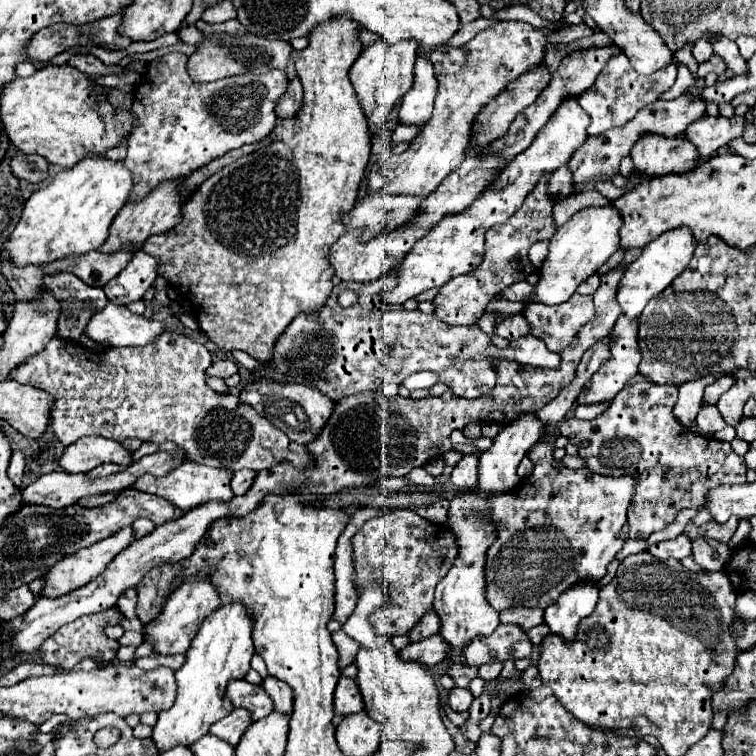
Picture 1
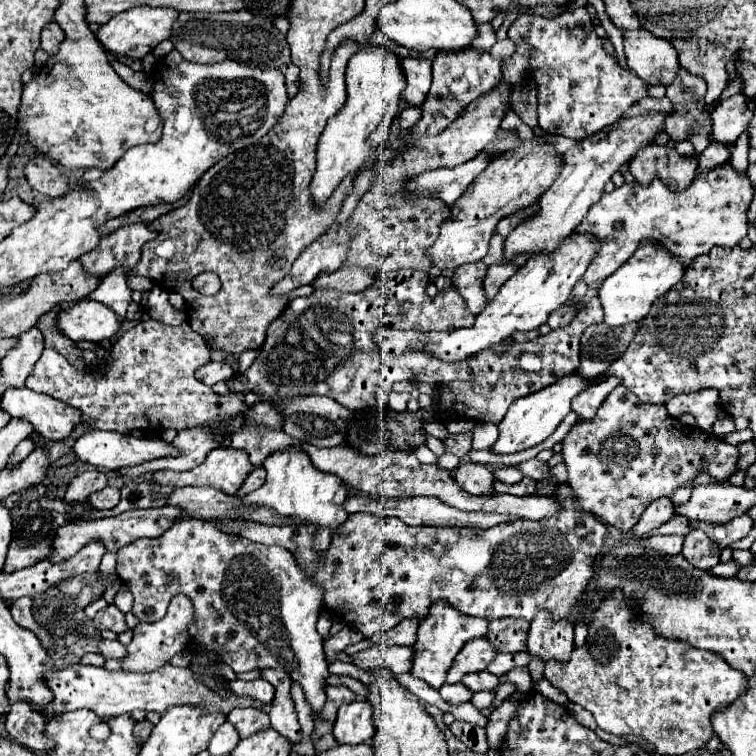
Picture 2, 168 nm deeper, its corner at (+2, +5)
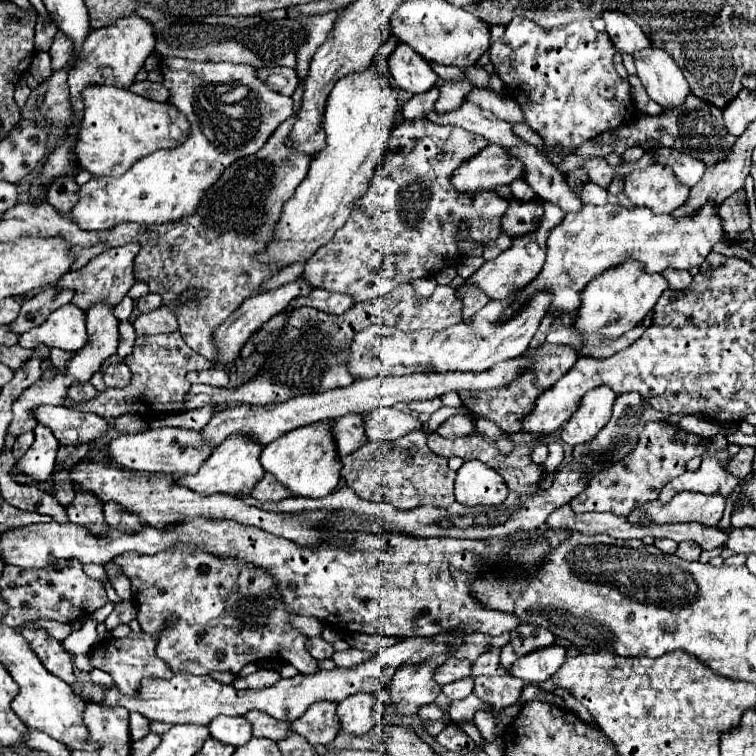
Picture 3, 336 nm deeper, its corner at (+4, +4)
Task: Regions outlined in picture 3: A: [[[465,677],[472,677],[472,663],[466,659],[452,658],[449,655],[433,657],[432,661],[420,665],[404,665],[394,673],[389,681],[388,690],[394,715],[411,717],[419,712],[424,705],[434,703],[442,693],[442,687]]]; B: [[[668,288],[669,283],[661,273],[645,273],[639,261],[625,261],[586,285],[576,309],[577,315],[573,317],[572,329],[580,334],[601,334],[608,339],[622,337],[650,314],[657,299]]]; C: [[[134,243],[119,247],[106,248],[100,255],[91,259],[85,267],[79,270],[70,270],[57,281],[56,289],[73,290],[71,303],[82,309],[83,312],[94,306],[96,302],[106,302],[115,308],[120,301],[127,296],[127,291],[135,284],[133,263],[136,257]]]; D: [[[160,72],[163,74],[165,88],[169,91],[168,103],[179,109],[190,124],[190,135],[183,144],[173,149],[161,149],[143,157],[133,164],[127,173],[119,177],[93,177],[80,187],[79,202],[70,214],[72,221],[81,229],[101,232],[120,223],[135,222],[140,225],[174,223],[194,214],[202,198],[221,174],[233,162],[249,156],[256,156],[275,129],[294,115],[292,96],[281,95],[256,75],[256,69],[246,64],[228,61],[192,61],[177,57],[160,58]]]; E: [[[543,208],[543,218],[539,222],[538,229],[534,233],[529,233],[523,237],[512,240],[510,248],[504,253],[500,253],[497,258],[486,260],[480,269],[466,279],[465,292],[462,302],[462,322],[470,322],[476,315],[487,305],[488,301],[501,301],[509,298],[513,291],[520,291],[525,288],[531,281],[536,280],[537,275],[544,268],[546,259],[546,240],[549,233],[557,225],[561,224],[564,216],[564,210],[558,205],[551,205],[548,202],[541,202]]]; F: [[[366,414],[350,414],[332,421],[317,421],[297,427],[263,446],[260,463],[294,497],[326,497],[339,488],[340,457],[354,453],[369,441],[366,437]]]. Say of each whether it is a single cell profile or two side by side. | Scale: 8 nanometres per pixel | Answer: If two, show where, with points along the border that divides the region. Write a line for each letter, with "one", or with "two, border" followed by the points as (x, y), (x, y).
A: two, border (449, 656), (432, 672), (432, 678), (441, 687)
B: one
C: one
D: one
E: two, border (465, 285), (474, 284), (489, 300)
F: two, border (331, 421), (330, 430), (333, 443), (340, 456)

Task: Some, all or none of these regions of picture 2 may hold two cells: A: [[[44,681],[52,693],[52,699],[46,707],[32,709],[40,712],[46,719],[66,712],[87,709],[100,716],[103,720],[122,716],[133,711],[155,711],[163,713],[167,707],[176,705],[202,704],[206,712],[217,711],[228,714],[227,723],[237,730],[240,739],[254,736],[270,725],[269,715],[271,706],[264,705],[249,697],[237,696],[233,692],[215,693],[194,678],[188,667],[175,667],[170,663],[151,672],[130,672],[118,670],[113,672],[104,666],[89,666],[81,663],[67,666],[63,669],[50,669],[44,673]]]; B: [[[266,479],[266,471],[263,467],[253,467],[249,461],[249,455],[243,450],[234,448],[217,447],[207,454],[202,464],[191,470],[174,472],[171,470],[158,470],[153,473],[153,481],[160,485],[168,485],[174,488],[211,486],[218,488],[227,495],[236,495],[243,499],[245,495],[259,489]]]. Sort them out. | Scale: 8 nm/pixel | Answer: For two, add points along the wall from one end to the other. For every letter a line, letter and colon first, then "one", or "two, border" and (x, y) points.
A: two, border (267, 713), (259, 707), (236, 706), (228, 715)
B: two, border (254, 467), (244, 478), (236, 494)

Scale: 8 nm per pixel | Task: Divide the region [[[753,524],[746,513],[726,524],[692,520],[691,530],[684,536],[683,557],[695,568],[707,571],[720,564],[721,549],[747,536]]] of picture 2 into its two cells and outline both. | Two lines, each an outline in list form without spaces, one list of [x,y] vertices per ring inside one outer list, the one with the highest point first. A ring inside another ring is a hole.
[[[742,514],[726,522],[726,524],[714,524],[702,521],[690,521],[691,529],[703,530],[711,540],[715,540],[720,548],[731,546],[733,542],[737,542],[749,534],[754,524],[754,520],[749,515]]]
[[[691,529],[684,536],[683,557],[695,568],[707,571],[720,564],[721,549],[703,530]]]

